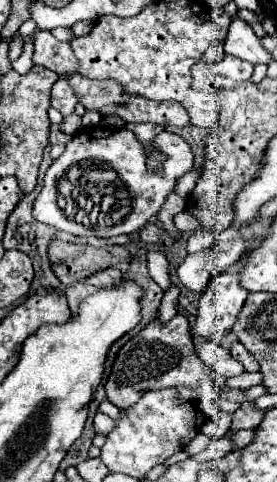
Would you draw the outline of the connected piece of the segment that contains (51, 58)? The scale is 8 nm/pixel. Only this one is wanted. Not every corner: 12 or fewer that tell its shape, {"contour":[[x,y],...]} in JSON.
{"contour":[[34,33],[34,65],[60,77],[78,73],[70,43]]}

